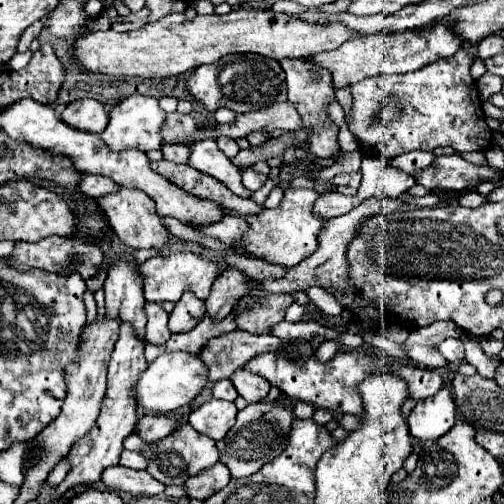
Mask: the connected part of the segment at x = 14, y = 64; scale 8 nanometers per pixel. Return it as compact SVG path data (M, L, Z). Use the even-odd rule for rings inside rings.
M30 50L19 53L17 52L9 61L8 66L15 71L18 71L22 68L24 68L30 61L32 57L32 52Z

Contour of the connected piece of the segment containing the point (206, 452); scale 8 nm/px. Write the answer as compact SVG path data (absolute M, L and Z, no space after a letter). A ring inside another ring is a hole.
M182 425L170 437L150 443L150 449L146 449L142 453L148 457L150 475L166 485L182 485L188 477L194 477L194 475L214 467L220 459L220 451L216 449L216 443L208 435L192 429L190 425Z

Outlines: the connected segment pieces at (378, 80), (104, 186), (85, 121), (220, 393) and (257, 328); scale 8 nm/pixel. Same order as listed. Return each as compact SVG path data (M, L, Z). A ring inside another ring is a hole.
M464 49L460 51L460 55L430 63L420 71L404 75L378 75L352 85L350 91L354 97L354 105L350 117L346 119L350 133L362 149L372 149L372 153L378 153L384 159L394 159L414 149L434 151L436 147L452 147L456 153L488 149L494 139L492 131L486 125L482 103L478 101L476 83L470 77L472 61L474 55ZM388 95L394 95L402 101L402 117L388 125L374 123L370 127L368 123L372 115L382 109L384 97Z
M80 173L80 181L78 181L78 191L90 197L96 195L104 195L108 191L114 191L116 183L108 177L102 175L92 175L92 173Z
M76 99L68 103L62 113L62 119L66 123L72 123L72 127L80 127L82 131L102 133L108 125L110 115L106 111L106 105L96 99Z
M222 379L222 381L216 381L212 385L212 395L218 397L218 399L226 399L226 401L234 401L238 397L238 391L234 389L232 381L230 379Z
M248 279L248 293L238 299L234 313L236 325L240 331L248 331L254 335L270 333L270 329L284 319L286 307L292 303L290 295L286 293L268 293L258 295L262 283Z

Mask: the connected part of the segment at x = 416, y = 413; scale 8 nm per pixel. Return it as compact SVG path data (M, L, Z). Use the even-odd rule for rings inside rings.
M442 387L436 395L420 401L406 419L410 435L418 441L438 439L456 423L456 403L448 387Z

